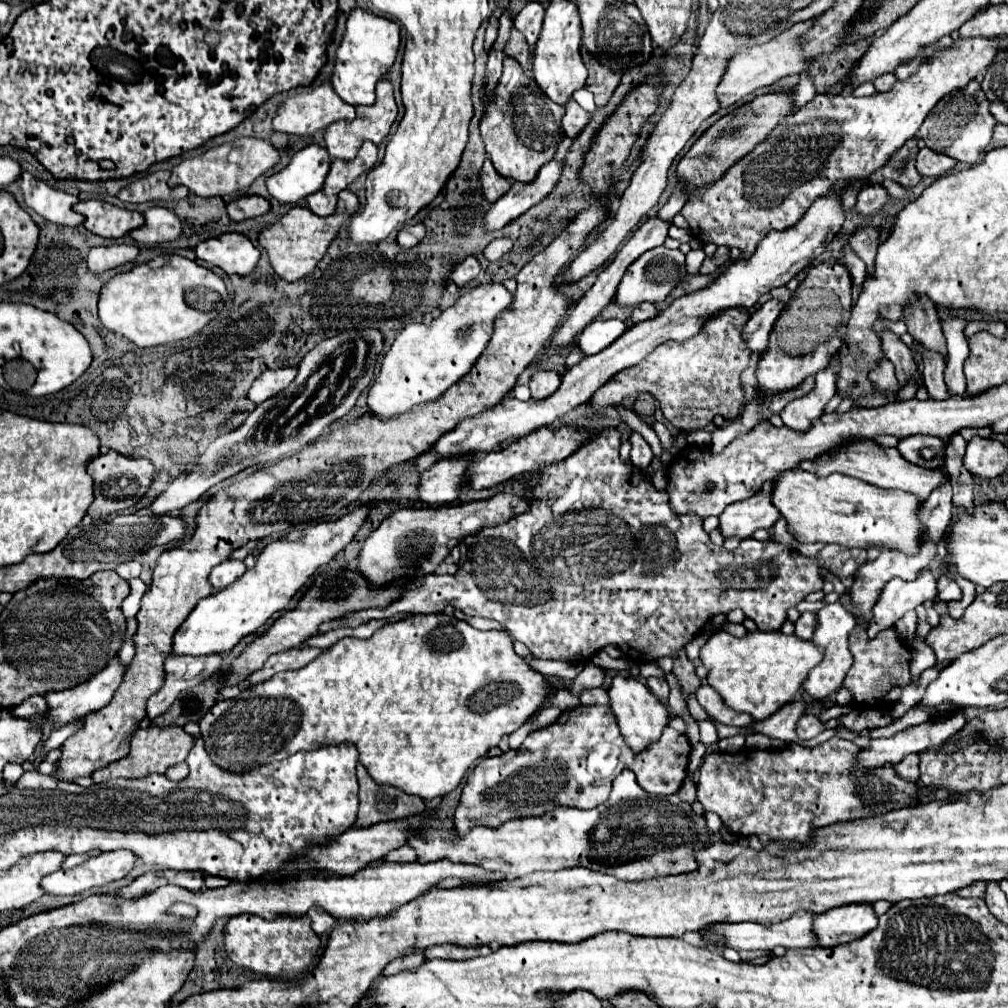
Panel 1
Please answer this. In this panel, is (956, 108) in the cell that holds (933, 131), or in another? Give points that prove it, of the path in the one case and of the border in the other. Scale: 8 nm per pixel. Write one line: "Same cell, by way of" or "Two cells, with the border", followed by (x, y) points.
Same cell, by way of (943, 117)

